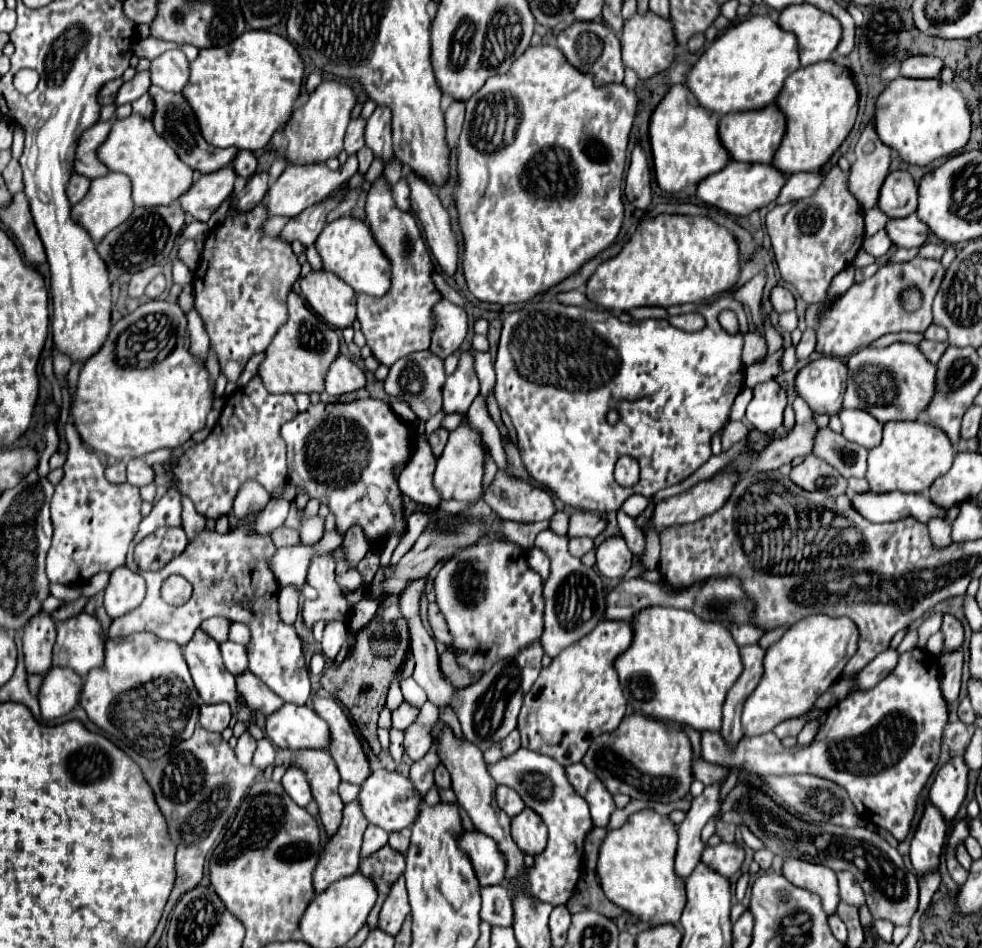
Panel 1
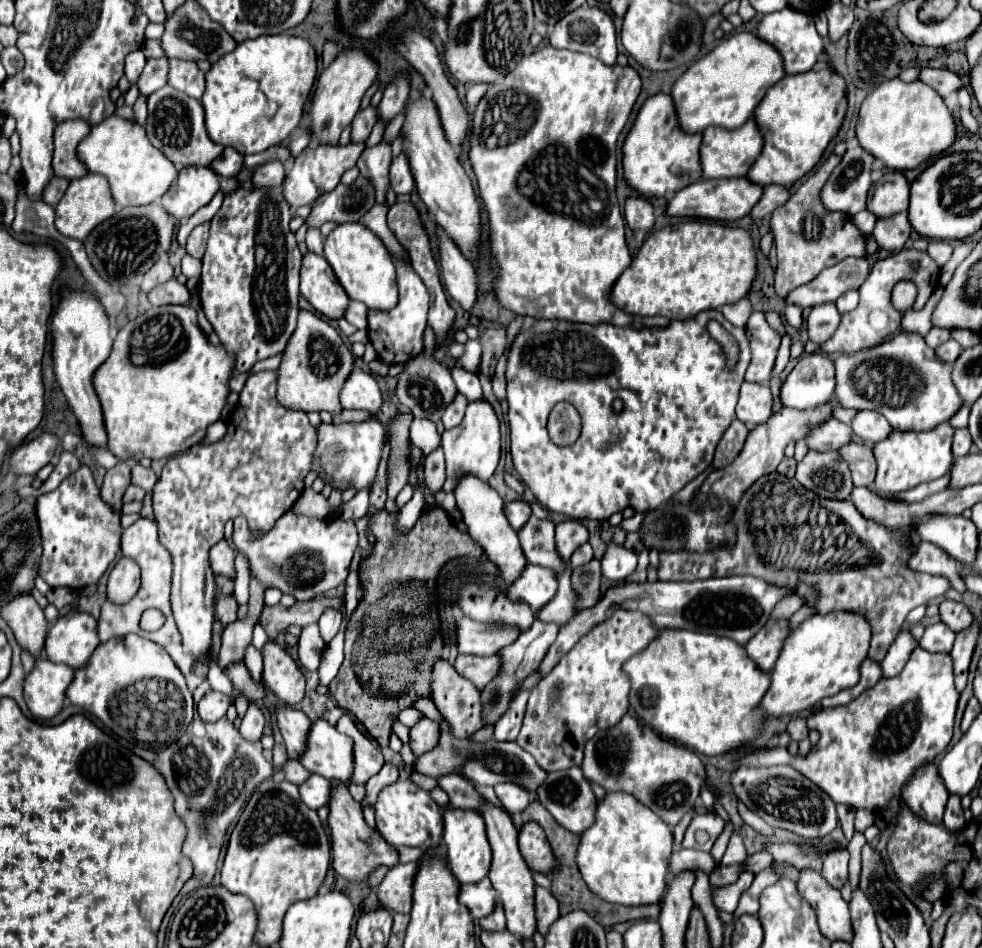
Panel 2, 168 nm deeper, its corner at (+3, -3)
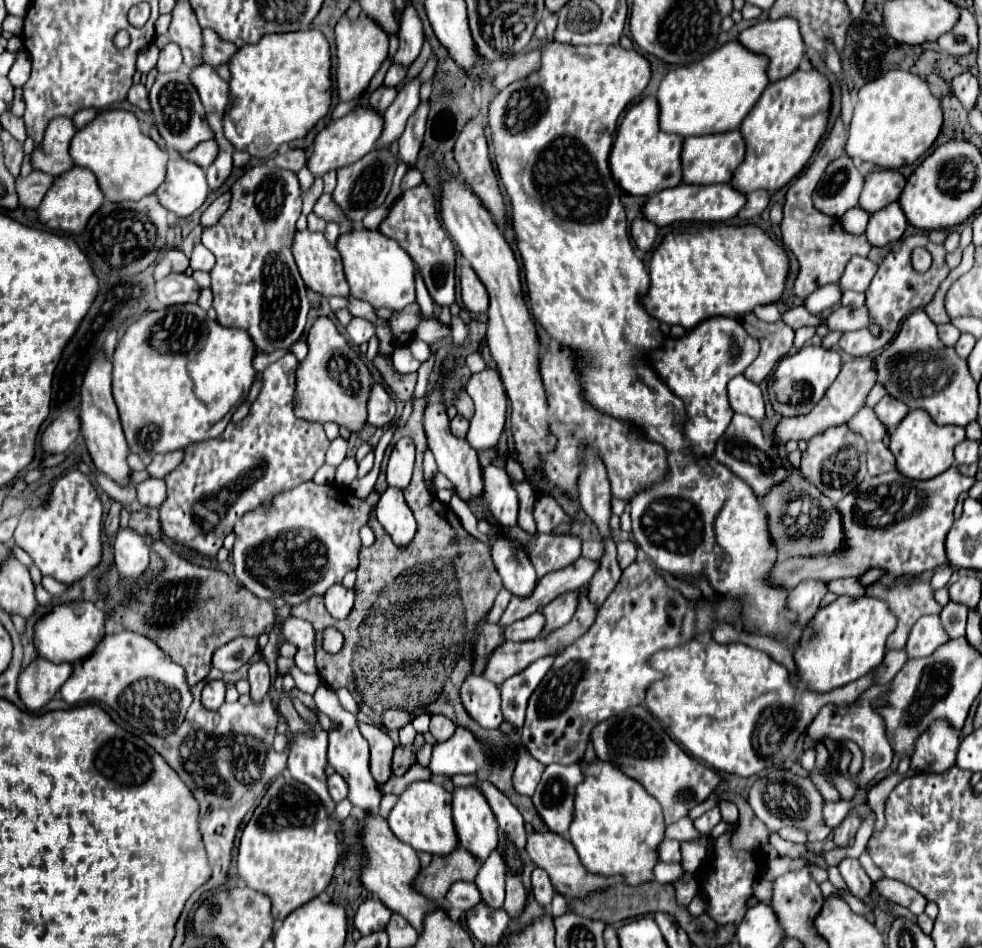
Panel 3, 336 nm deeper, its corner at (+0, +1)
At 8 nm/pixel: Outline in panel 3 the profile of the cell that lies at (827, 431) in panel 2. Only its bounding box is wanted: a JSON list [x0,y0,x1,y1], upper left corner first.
[847,408,887,442]

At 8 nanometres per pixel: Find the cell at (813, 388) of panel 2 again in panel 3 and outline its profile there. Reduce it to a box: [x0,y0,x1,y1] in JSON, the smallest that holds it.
[769,346,843,416]

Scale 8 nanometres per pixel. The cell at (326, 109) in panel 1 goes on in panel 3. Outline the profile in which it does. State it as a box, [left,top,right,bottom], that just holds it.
[335,16,389,102]

